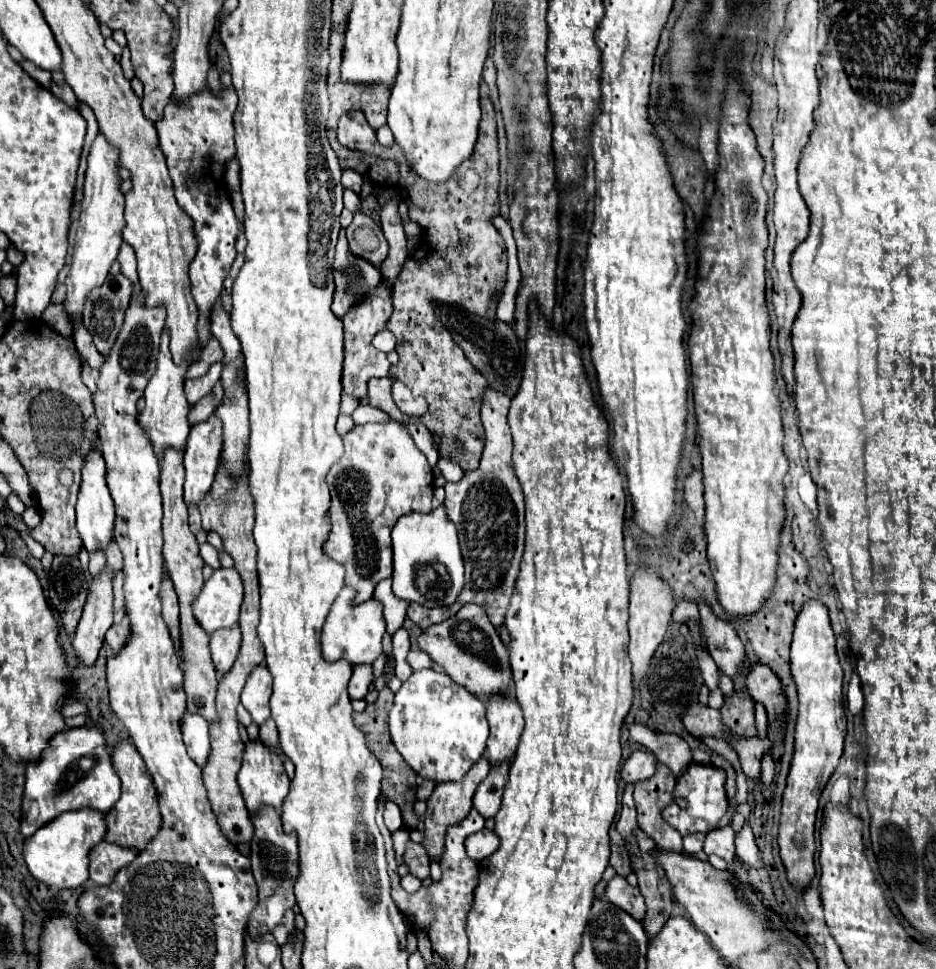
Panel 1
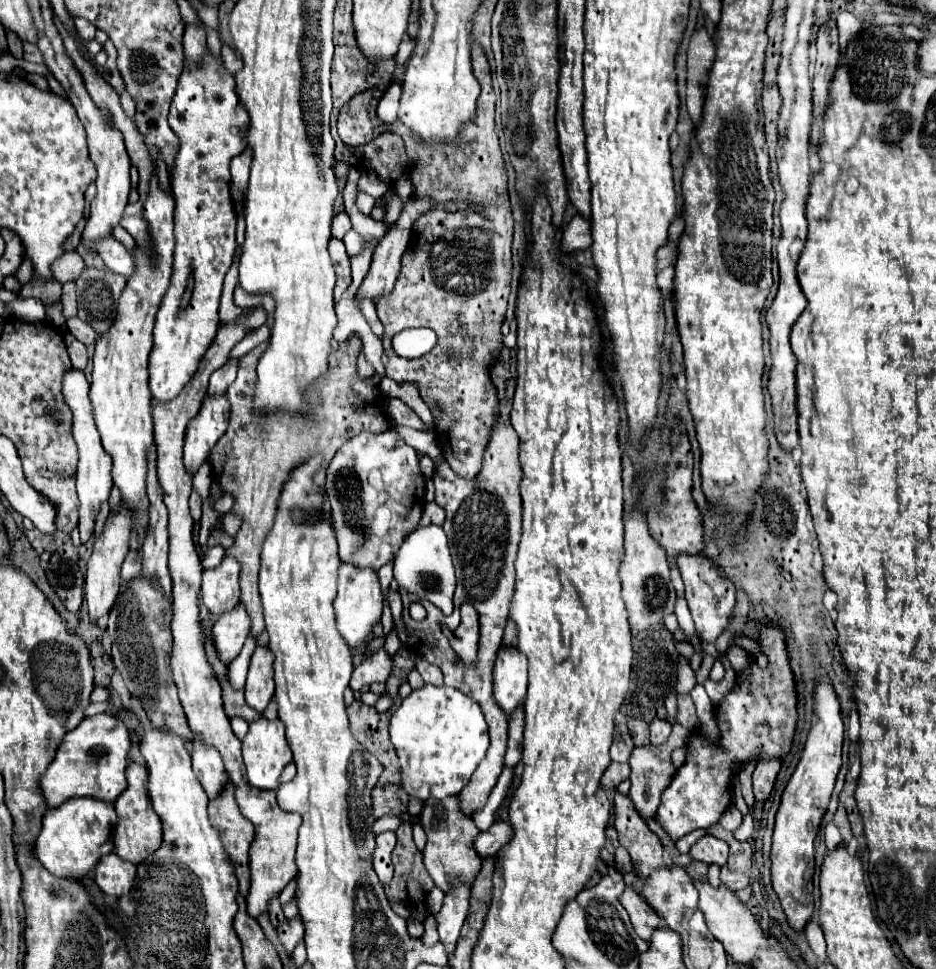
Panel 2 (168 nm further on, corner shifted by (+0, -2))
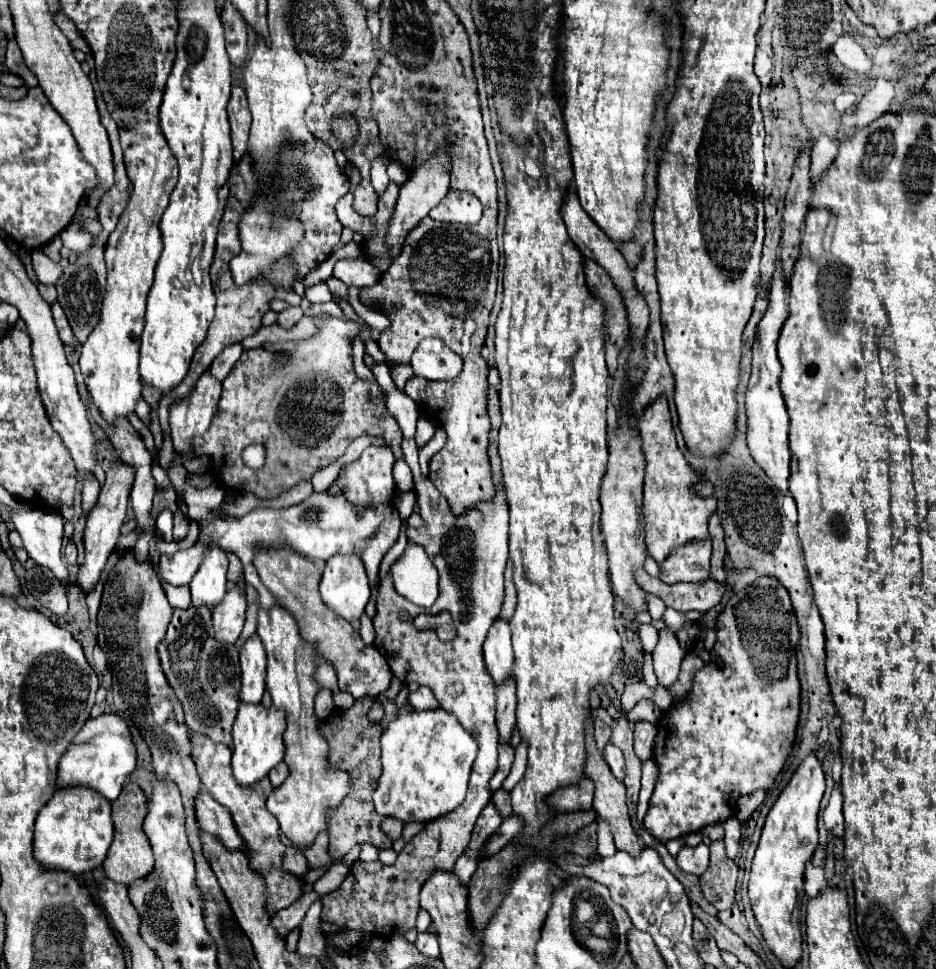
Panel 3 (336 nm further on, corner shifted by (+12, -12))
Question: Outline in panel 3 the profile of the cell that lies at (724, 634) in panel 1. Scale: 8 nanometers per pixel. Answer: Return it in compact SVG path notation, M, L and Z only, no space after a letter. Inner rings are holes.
M710 539L688 541L672 549L668 559L660 563L660 581L700 583L708 579L710 577L710 553L712 553Z

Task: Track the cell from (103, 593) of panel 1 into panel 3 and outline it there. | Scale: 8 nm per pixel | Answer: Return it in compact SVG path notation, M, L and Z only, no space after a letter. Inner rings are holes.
M118 463L118 465L110 467L106 471L106 481L104 481L104 485L100 489L98 501L94 503L94 507L88 513L86 531L84 531L86 557L84 557L84 563L80 565L78 579L76 579L78 585L82 589L86 589L86 591L90 591L96 585L96 581L98 581L98 577L100 577L100 573L102 573L102 569L104 569L104 565L106 565L106 561L108 561L108 557L110 557L110 553L112 553L112 549L114 549L114 545L116 545L116 541L120 537L120 527L124 523L126 509L128 509L128 499L130 499L132 477L134 477L134 469L124 465L124 463Z

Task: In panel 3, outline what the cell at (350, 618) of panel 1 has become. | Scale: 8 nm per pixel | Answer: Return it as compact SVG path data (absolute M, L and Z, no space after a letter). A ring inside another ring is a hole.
M334 555L326 561L320 581L324 603L346 621L360 619L370 599L370 583L358 555Z

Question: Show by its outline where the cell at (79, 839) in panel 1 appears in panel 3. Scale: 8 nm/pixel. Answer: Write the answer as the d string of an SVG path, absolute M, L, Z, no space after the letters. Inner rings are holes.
M70 785L56 789L54 797L40 809L34 833L34 857L50 867L74 875L92 871L102 865L114 839L110 801L90 787Z

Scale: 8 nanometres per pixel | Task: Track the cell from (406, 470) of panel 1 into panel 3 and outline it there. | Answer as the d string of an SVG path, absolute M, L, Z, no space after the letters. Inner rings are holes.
M370 445L362 451L358 461L342 467L334 491L342 487L346 497L362 507L376 507L378 503L392 501L396 495L392 465L394 455L388 447Z

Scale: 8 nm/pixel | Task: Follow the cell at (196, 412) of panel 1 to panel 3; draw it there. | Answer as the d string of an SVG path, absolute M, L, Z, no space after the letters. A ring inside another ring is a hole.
M242 343L228 345L228 349L224 349L224 351L216 357L216 361L212 361L212 365L210 365L212 375L218 377L218 381L222 381L222 379L228 375L228 371L232 369L232 365L238 361L240 353L242 353Z

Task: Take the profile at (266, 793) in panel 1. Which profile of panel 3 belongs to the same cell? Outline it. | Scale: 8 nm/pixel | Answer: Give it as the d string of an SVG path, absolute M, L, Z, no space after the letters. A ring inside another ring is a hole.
M240 701L238 717L234 721L232 737L234 737L234 753L232 753L232 771L240 785L252 785L268 775L272 767L276 767L284 759L284 729L286 717L282 709L264 707L262 703L244 703Z

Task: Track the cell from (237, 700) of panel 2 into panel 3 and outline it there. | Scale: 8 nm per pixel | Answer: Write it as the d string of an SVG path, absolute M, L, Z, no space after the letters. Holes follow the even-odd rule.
M210 607L174 609L166 637L160 641L158 657L168 685L182 703L190 731L206 735L214 743L232 743L232 723L240 703L240 663L236 645L216 641Z

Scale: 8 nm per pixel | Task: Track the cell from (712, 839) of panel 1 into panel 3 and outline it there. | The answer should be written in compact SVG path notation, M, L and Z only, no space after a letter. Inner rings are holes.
M700 843L696 847L684 845L676 855L678 867L692 875L702 875L708 869L708 861L710 861L710 851L704 843Z

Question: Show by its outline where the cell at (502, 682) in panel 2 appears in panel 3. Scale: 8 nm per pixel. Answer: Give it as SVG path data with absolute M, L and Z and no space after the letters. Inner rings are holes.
M498 617L492 623L488 637L484 641L484 661L496 683L502 683L502 679L506 679L512 673L514 653L512 653L508 619Z

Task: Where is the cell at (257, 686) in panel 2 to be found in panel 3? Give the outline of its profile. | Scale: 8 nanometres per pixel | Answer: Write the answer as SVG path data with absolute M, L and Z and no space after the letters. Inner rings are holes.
M254 633L246 639L240 649L240 667L242 667L242 691L240 699L246 703L260 703L264 687L266 687L266 661L264 661L264 645L260 645L260 637Z

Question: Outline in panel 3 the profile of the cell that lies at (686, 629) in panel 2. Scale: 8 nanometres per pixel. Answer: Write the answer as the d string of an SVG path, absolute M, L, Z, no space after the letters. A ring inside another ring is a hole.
M646 595L646 599L648 599L648 603L646 603L646 607L648 607L648 613L650 613L652 617L658 617L658 619L662 619L662 613L664 613L664 609L666 609L664 601L662 601L660 597L654 597L654 595Z

